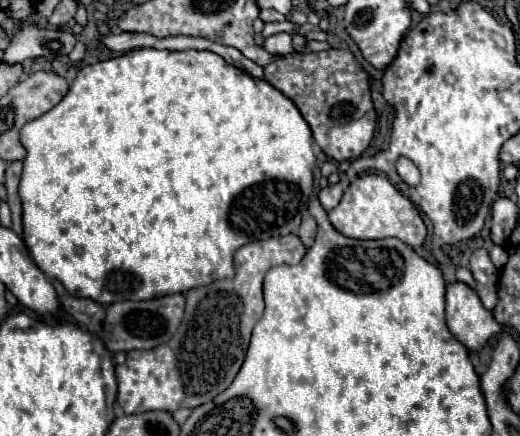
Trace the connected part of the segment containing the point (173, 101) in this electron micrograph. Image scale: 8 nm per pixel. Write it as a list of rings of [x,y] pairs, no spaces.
[[[134,49],[120,57],[86,65],[78,71],[66,97],[48,113],[28,121],[20,131],[26,149],[20,179],[24,245],[34,263],[50,277],[58,279],[74,297],[88,297],[100,305],[124,299],[154,299],[170,293],[186,293],[196,285],[210,285],[216,279],[232,279],[232,255],[250,241],[294,233],[302,221],[302,209],[312,193],[316,155],[312,151],[312,131],[294,103],[268,81],[256,79],[234,65],[228,65],[212,51],[160,51]]]

